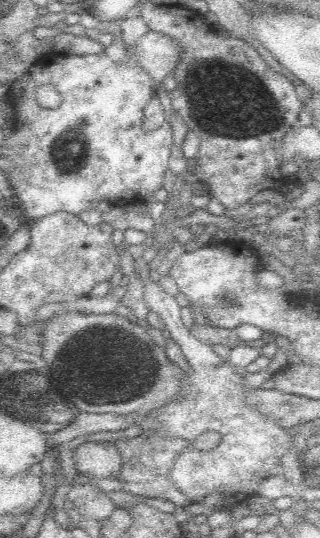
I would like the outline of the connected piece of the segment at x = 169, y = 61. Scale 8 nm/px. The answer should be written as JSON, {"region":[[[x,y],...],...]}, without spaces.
{"region":[[[147,31],[137,41],[136,59],[139,66],[149,75],[155,79],[157,83],[163,81],[167,75],[173,75],[176,66],[180,63],[182,49],[179,43],[172,39],[169,35]]]}

